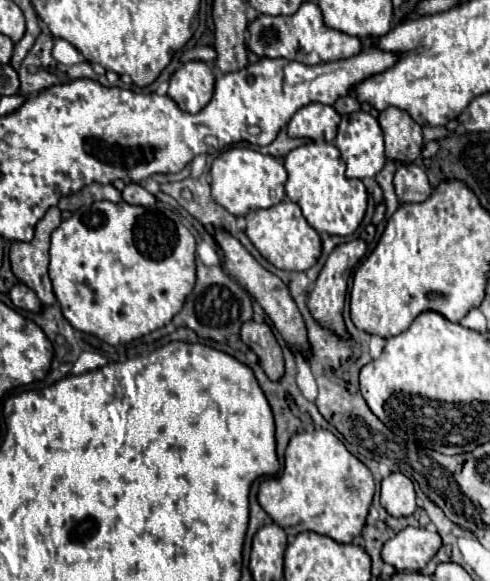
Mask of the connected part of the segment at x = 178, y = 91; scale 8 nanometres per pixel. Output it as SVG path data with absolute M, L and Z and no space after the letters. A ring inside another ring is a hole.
M185 62L169 80L167 96L189 114L197 114L213 96L215 76L205 62Z

